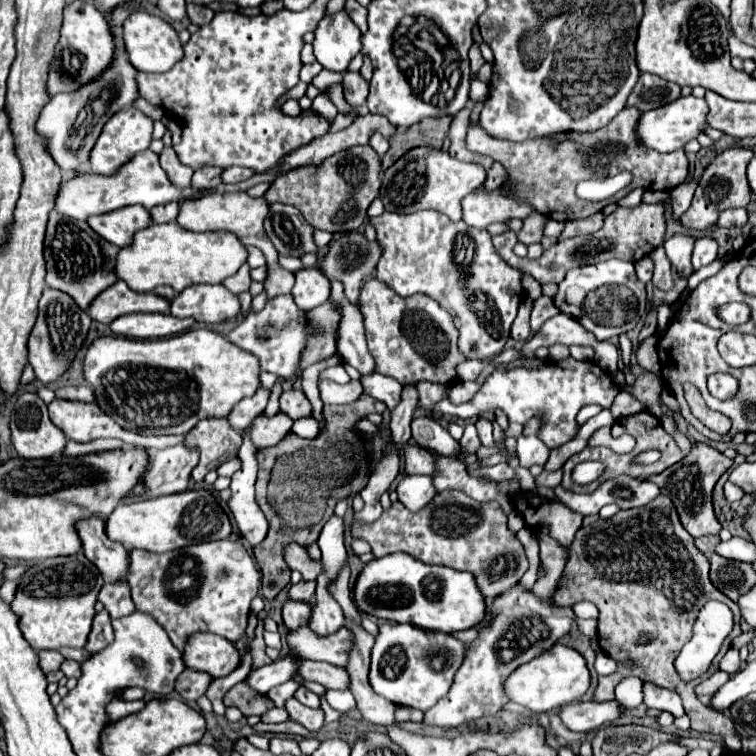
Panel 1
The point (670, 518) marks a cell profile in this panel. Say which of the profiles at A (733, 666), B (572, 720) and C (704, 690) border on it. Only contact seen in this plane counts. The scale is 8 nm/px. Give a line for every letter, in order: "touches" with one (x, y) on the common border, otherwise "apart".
A: touches (723, 657)
B: touches (603, 701)
C: touches (703, 680)

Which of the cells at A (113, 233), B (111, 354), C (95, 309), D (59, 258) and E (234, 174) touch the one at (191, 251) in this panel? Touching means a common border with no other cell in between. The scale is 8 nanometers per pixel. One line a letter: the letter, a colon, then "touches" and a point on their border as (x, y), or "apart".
A: touches (134, 234)
B: apart
C: touches (132, 288)
D: touches (115, 264)
E: apart

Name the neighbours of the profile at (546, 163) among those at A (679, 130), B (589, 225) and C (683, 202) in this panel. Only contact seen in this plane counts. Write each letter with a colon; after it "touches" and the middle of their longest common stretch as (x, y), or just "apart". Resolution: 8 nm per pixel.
A: touches (650, 146)
B: touches (583, 218)
C: touches (679, 184)

